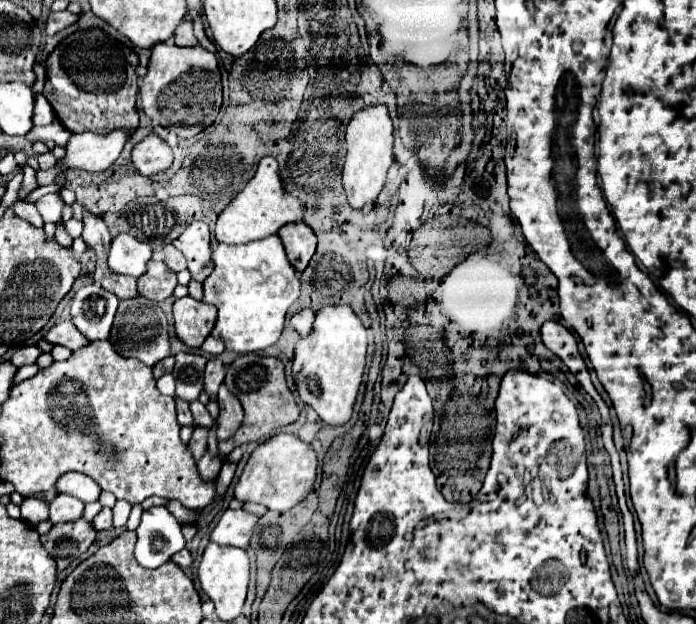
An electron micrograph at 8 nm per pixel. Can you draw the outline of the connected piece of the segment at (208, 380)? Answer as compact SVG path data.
M212 357L212 359L208 361L206 373L204 373L204 387L206 387L206 393L214 395L214 393L218 391L218 387L222 385L224 375L226 375L224 363L222 363L218 357Z

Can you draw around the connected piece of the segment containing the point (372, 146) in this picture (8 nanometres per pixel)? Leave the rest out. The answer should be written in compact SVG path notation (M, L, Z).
M376 105L356 113L348 123L346 143L348 143L348 153L346 153L342 177L344 177L348 203L354 209L362 209L364 205L380 205L378 197L386 185L388 169L394 163L394 155L392 155L394 137L392 137L392 121L388 109L384 105Z

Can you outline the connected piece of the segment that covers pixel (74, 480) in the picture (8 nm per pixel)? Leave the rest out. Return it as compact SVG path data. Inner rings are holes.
M66 473L60 477L60 483L56 485L56 489L60 493L68 493L78 497L84 503L90 501L98 501L100 497L100 487L96 481L92 481L88 475L80 475L80 473Z

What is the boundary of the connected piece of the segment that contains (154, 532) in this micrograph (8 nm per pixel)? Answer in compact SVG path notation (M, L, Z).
M164 505L152 507L142 513L136 535L136 561L146 569L156 569L164 565L186 545L180 523Z

